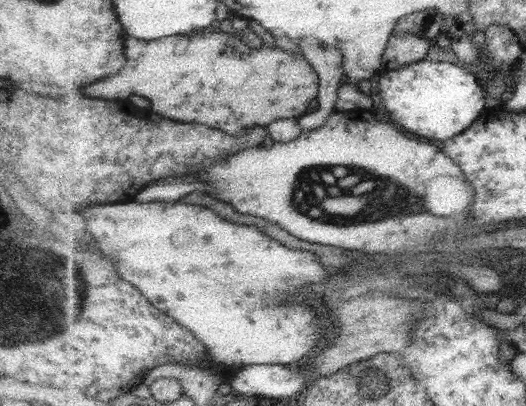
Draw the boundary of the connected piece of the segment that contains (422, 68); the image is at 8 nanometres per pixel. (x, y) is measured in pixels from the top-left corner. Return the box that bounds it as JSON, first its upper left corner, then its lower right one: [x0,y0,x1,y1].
[379,61,487,141]

